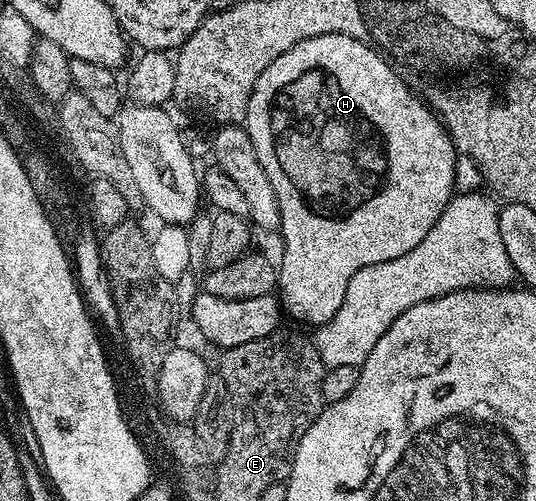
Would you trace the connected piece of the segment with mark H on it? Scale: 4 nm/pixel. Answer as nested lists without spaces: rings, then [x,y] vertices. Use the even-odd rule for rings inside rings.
[[[327,34],[302,40],[294,44],[292,50],[285,52],[283,57],[274,59],[261,76],[264,82],[272,82],[272,86],[284,86],[284,90],[280,90],[280,102],[276,102],[276,138],[280,138],[280,162],[284,162],[284,170],[288,170],[288,174],[292,174],[292,178],[304,186],[304,194],[316,202],[316,207],[322,208],[323,214],[360,210],[360,218],[364,218],[360,226],[368,226],[368,234],[372,234],[372,264],[382,264],[410,252],[410,248],[414,248],[414,244],[418,244],[422,236],[430,232],[432,225],[440,219],[444,206],[454,196],[452,185],[456,182],[458,155],[451,136],[444,129],[444,123],[413,93],[407,81],[385,59],[366,43],[345,34]]]

